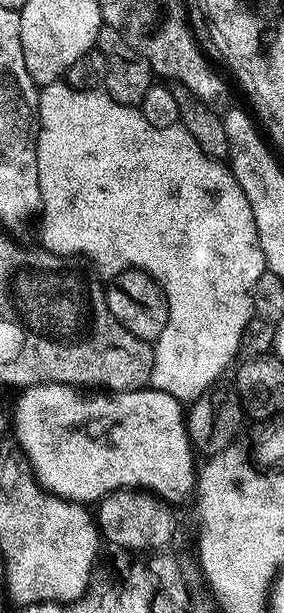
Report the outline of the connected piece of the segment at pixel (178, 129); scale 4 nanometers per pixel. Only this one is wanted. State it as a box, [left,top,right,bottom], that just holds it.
[36,81,266,405]

